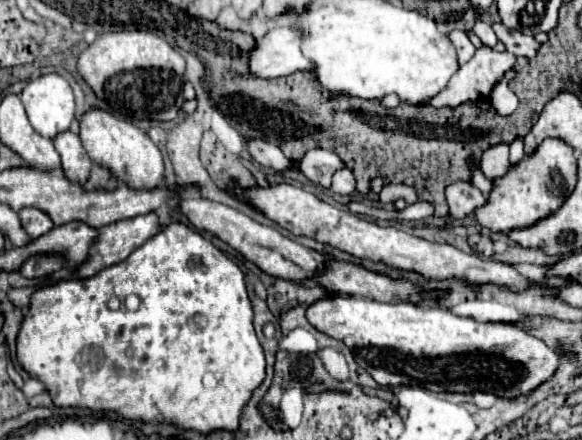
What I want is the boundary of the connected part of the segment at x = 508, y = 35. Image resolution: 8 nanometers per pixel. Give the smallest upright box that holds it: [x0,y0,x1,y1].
[492,23,540,59]

